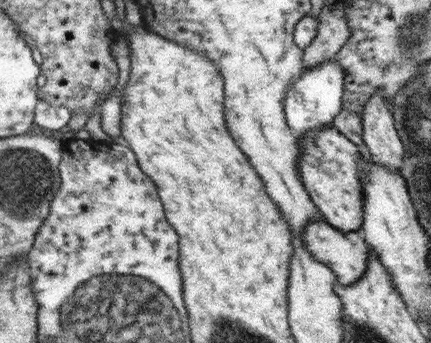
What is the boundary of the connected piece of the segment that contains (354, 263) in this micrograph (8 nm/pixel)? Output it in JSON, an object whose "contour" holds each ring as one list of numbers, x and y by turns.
{"contour":[[320,218,305,225,301,238,309,254,336,274,339,284,352,285,358,279,362,279,362,274,367,268,366,262,370,247,361,232,340,231,332,227,324,218]]}

